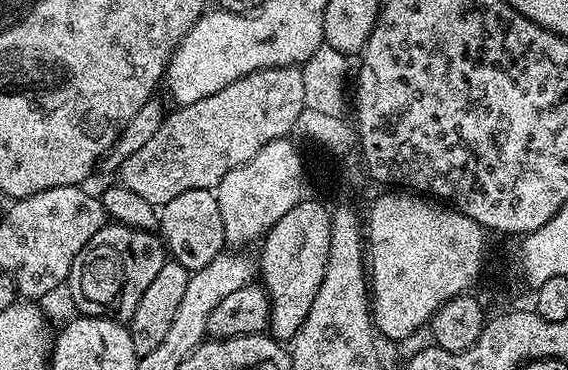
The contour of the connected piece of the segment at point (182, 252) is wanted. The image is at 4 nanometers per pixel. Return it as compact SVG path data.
M190 190L181 192L181 196L173 196L169 204L158 207L158 233L166 253L174 261L179 262L188 272L205 268L217 257L224 253L225 243L221 228L221 212L217 208L214 193L209 190Z

